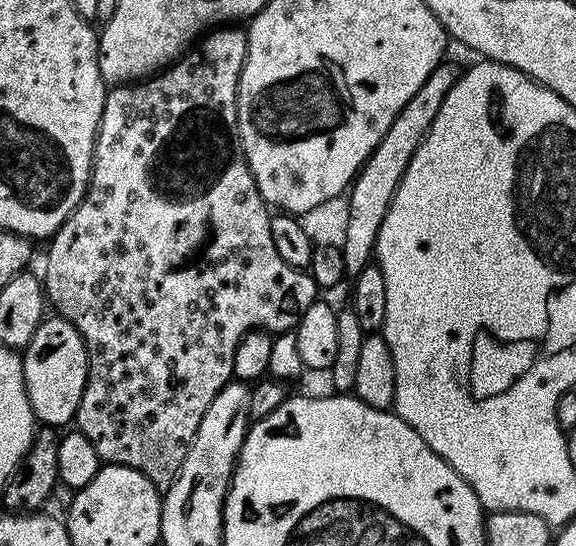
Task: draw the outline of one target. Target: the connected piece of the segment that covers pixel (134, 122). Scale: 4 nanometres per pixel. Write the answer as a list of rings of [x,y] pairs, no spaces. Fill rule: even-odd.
[[[223,25],[204,34],[170,67],[140,82],[115,85],[108,90],[95,138],[95,158],[91,164],[87,192],[71,216],[51,236],[47,268],[41,271],[46,302],[55,306],[56,316],[68,319],[76,327],[87,350],[87,380],[81,393],[81,405],[77,405],[74,426],[82,435],[89,437],[89,445],[97,449],[97,457],[104,464],[137,469],[137,473],[144,475],[154,487],[160,489],[170,487],[175,480],[185,461],[185,453],[189,453],[197,425],[201,425],[201,417],[205,417],[205,409],[213,405],[213,397],[221,393],[223,386],[232,382],[235,374],[233,357],[241,337],[245,337],[248,331],[290,331],[299,326],[305,309],[317,302],[317,286],[313,276],[306,270],[281,261],[281,253],[277,253],[273,245],[272,212],[257,189],[239,140],[237,93],[246,59],[246,30],[239,25]]]

